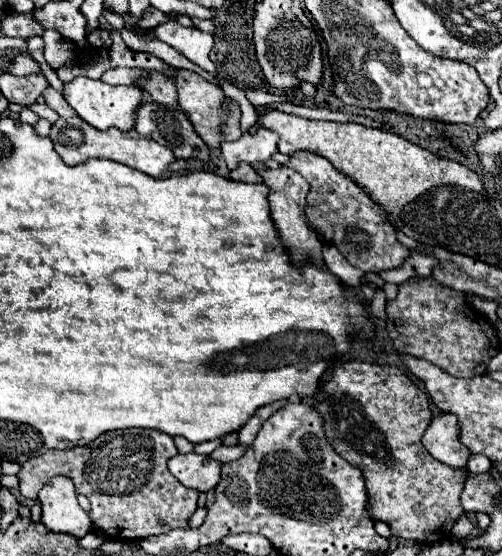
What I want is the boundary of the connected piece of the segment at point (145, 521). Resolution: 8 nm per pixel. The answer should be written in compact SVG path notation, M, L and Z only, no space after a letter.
M125 428L125 430L111 430L107 434L101 434L93 442L85 446L77 446L73 450L47 450L43 456L37 456L35 460L27 460L19 472L21 480L21 494L29 500L35 500L39 490L49 482L53 476L69 476L75 484L75 490L79 494L87 494L91 500L91 520L95 524L95 532L109 538L121 538L121 540L141 540L147 536L165 534L171 528L189 528L189 518L197 510L197 498L199 492L187 490L175 476L171 476L167 468L167 460L175 456L175 444L173 438L159 430L149 428Z

